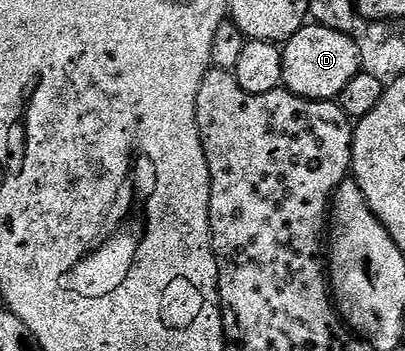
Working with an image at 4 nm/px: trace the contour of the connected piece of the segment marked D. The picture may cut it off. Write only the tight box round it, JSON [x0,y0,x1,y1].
[282,24,360,100]

